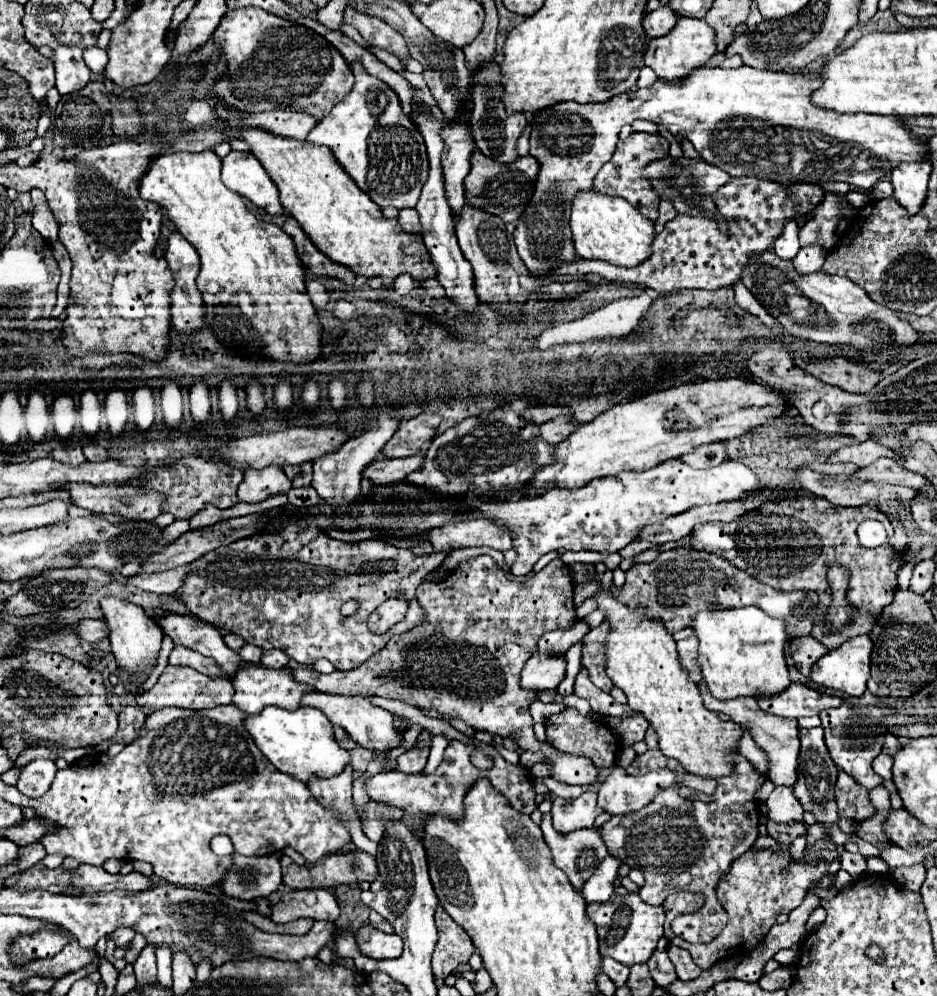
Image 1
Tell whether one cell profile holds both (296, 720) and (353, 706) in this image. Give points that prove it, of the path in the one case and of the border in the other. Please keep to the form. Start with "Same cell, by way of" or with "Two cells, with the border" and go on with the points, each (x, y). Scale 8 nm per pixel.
Two cells, with the border (299, 707), (315, 707), (319, 709), (335, 726)

